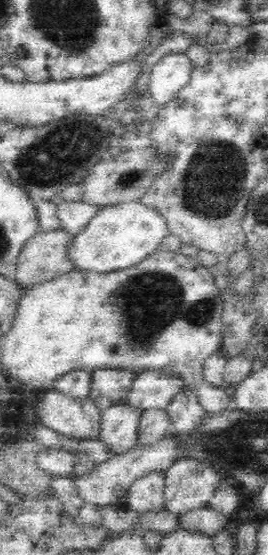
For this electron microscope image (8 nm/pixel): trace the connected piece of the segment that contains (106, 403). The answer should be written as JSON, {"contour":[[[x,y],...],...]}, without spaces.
{"contour":[[[107,368],[90,370],[88,397],[100,410],[106,410],[120,402],[128,391],[133,372]]]}

